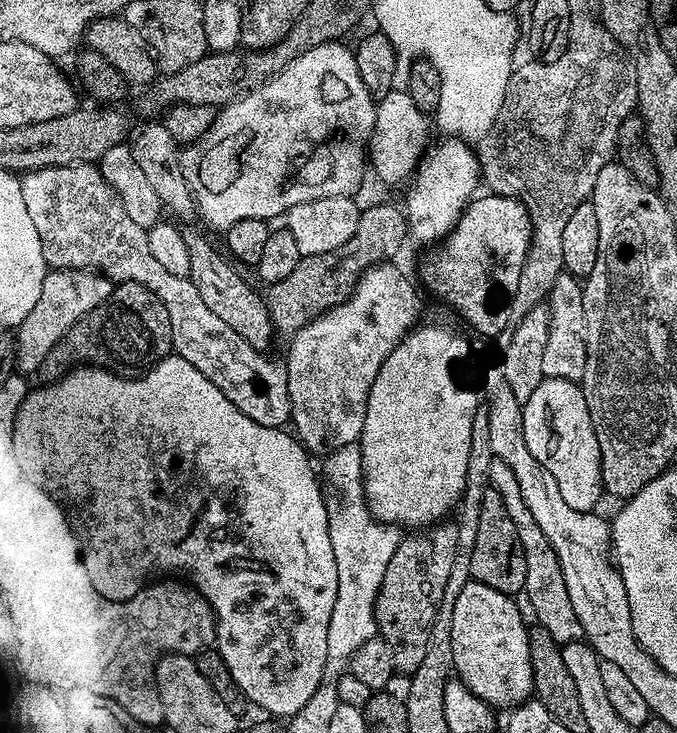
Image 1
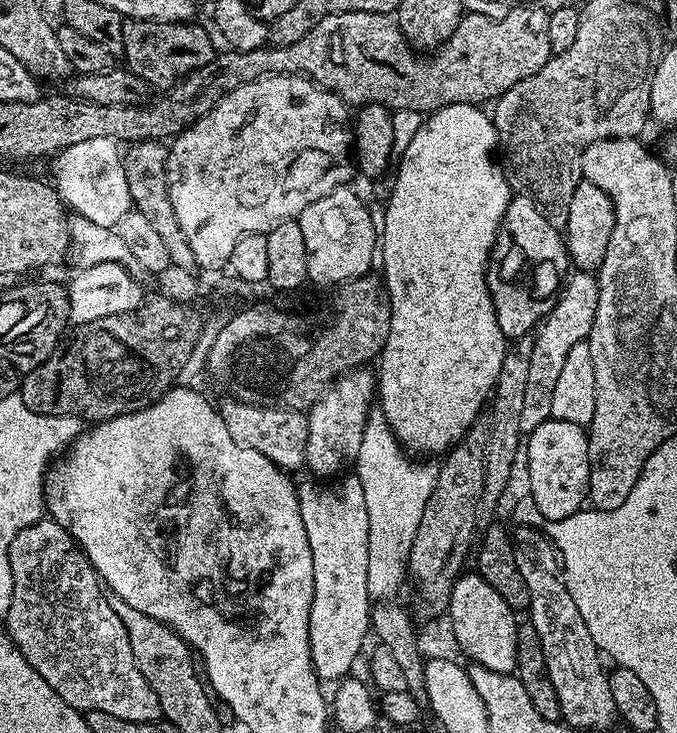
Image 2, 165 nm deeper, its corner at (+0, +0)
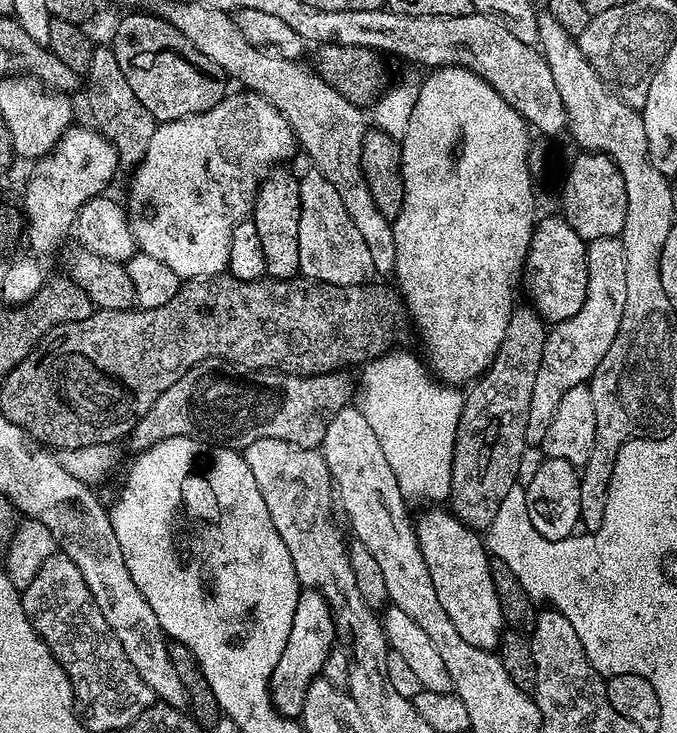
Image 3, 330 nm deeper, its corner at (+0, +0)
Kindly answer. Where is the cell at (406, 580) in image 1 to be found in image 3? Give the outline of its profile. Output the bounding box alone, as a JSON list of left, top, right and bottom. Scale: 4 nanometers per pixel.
[448,307,549,530]

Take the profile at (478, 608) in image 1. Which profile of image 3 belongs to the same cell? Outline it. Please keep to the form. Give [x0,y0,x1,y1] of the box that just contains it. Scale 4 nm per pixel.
[415,511,506,650]

